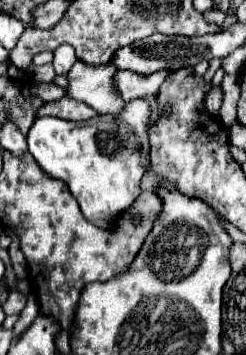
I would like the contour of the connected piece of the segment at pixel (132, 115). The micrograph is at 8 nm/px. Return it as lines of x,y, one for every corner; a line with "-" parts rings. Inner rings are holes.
133,100
127,104
127,112
115,120
87,120
87,122
69,122
59,118
37,118
27,134
29,152
51,178
63,180
75,200
81,206
81,212
93,224
101,228
111,228
113,220
129,208
139,196
139,182
143,178
145,156
149,152
147,128
151,126
151,110
145,100
-
95,122
95,130
77,130

